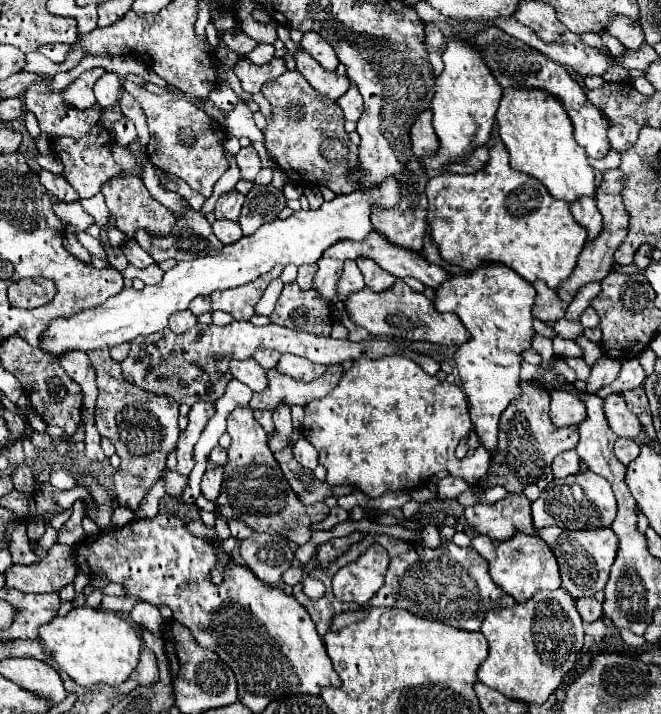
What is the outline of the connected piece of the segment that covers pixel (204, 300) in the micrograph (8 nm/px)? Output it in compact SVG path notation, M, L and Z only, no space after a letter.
M203 295L203 297L195 297L195 299L191 301L189 309L191 309L195 315L201 315L201 313L205 313L205 311L211 309L211 299L209 299L207 295Z

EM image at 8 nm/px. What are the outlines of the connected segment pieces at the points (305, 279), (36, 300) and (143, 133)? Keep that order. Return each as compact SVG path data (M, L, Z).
M303 265L299 267L299 275L297 275L297 285L307 291L313 287L313 277L317 273L317 265Z
M21 279L9 285L9 303L19 309L35 309L47 305L55 295L55 285L49 279Z
M123 89L121 95L119 95L119 109L123 115L127 115L135 127L137 127L137 133L139 133L139 139L143 145L149 143L149 129L147 129L147 119L145 119L145 113L143 109L139 107L139 103Z

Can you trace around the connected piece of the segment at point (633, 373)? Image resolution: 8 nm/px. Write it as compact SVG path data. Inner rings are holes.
M627 359L627 361L623 361L623 365L621 365L621 375L619 375L613 383L609 383L607 387L601 387L601 389L597 391L597 395L605 399L605 397L611 395L611 393L623 393L623 391L627 391L627 389L635 389L635 387L639 387L643 381L645 381L645 371L643 371L641 363L639 363L637 359Z

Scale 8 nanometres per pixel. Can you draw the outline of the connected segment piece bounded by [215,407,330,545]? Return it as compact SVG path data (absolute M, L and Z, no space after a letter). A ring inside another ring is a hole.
M249 407L235 409L227 419L227 433L231 435L231 445L227 449L229 461L225 465L225 481L221 495L215 501L215 509L223 519L239 519L249 525L255 533L279 533L297 545L311 539L311 523L325 519L330 508L325 503L313 503L305 507L285 481L281 467L277 465L273 453L267 445L267 433L255 421Z

